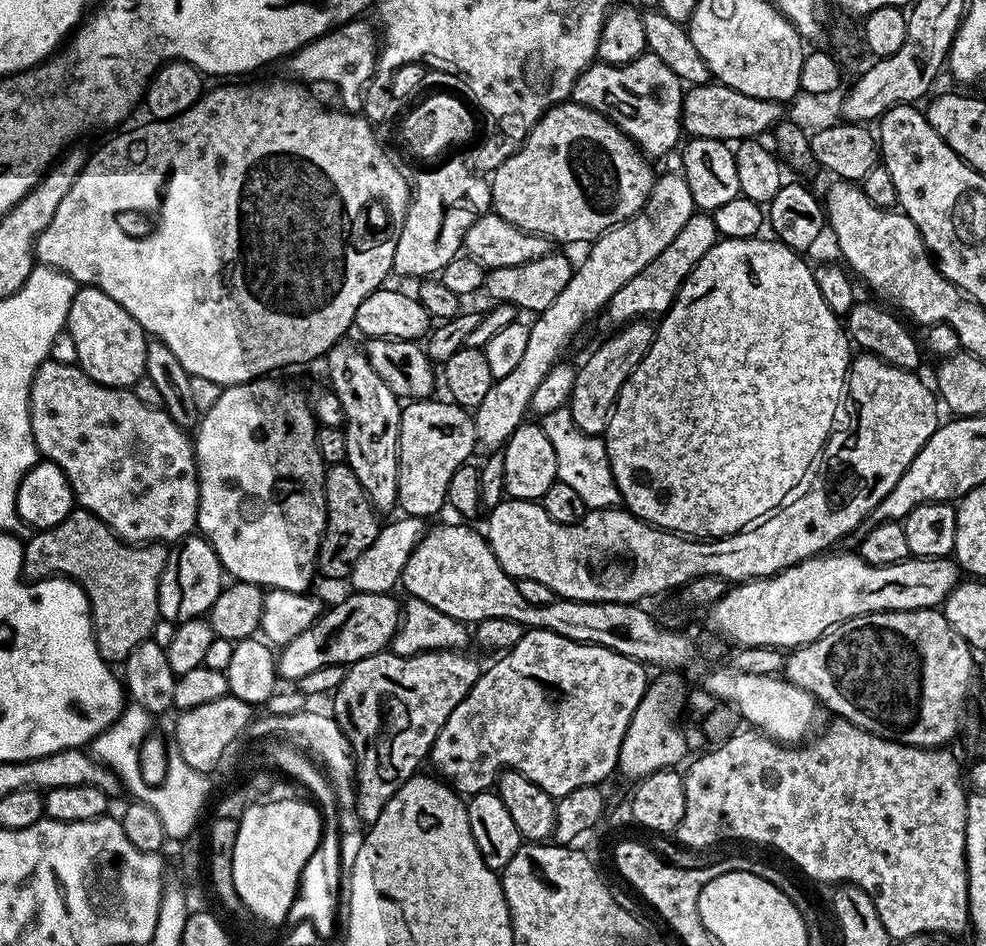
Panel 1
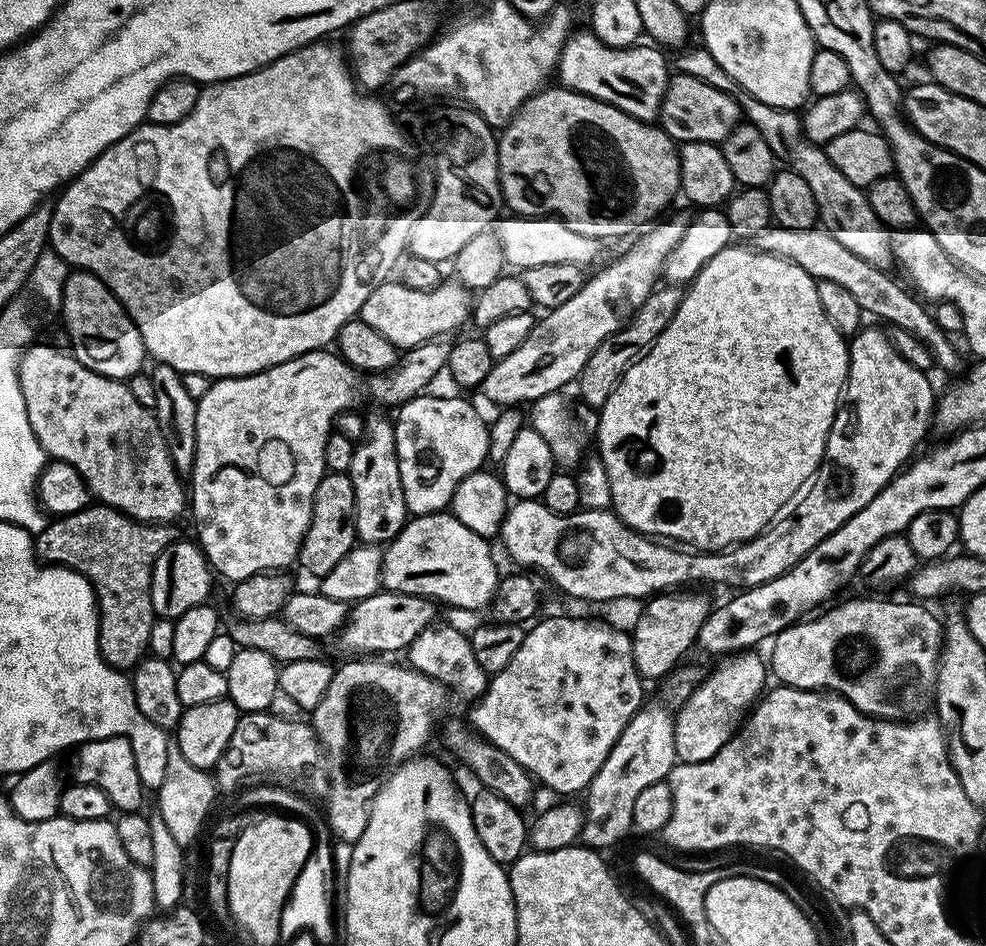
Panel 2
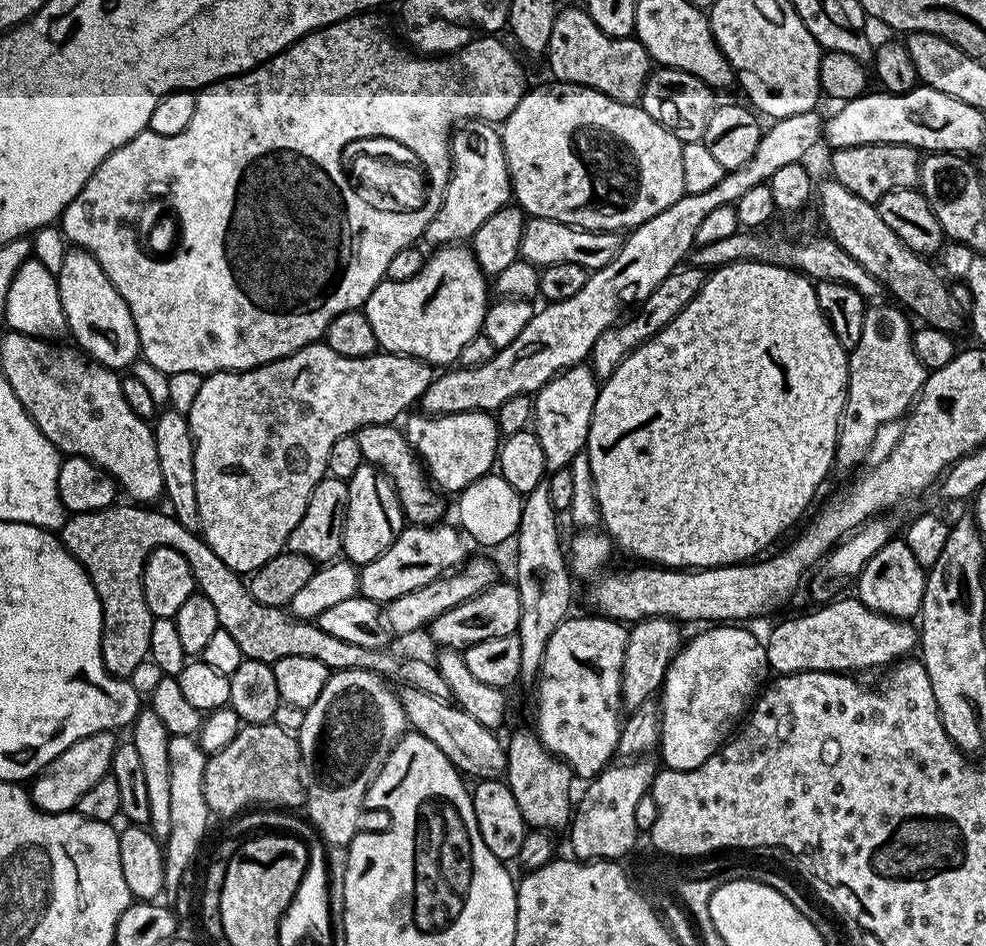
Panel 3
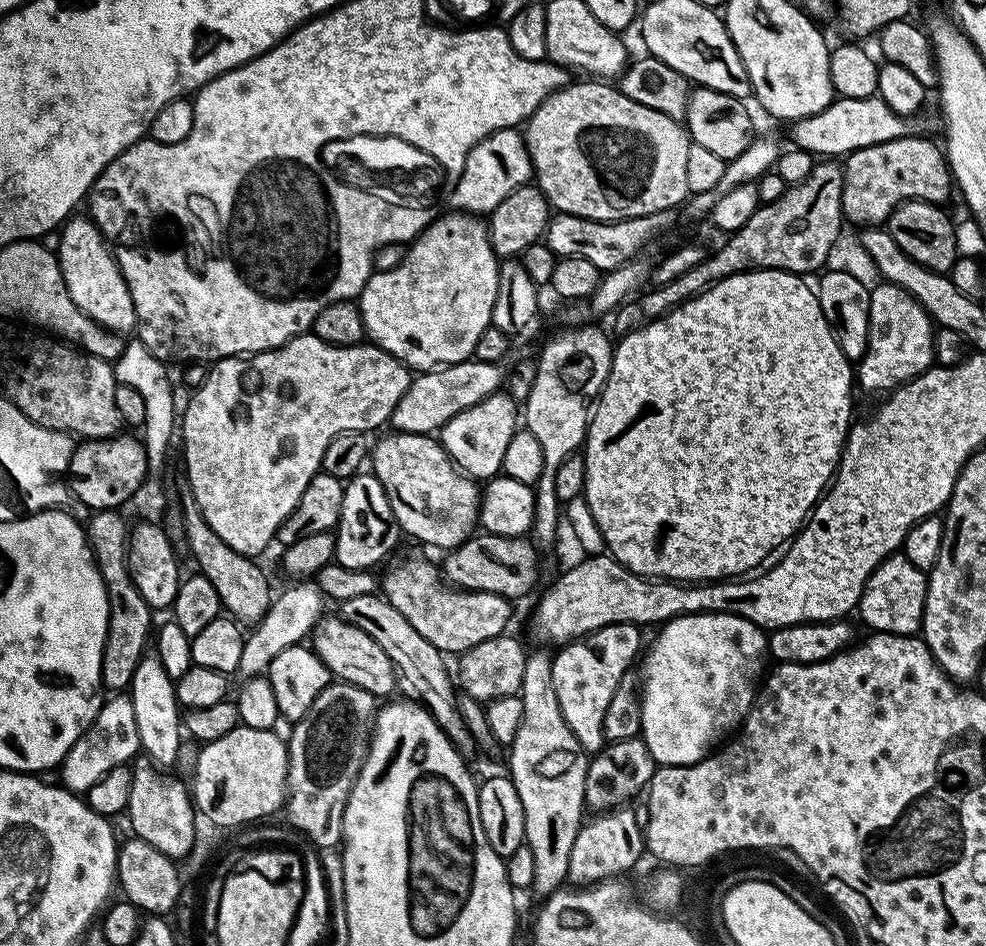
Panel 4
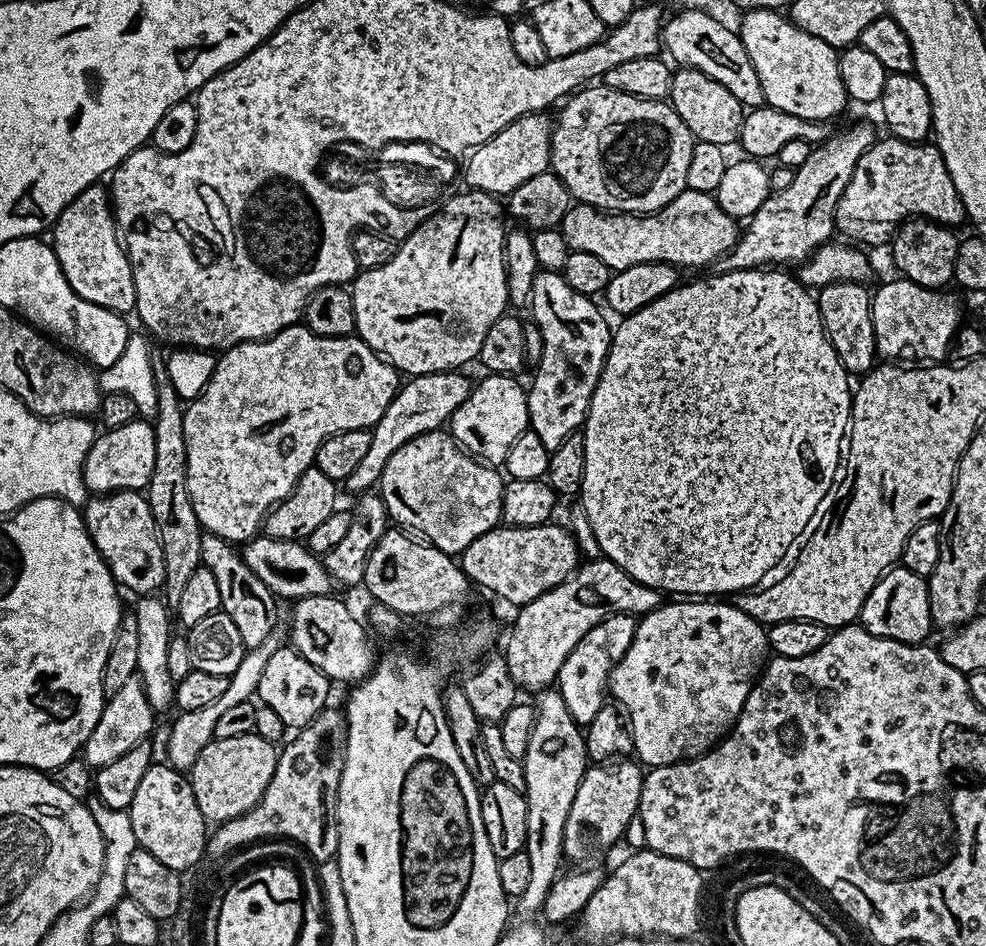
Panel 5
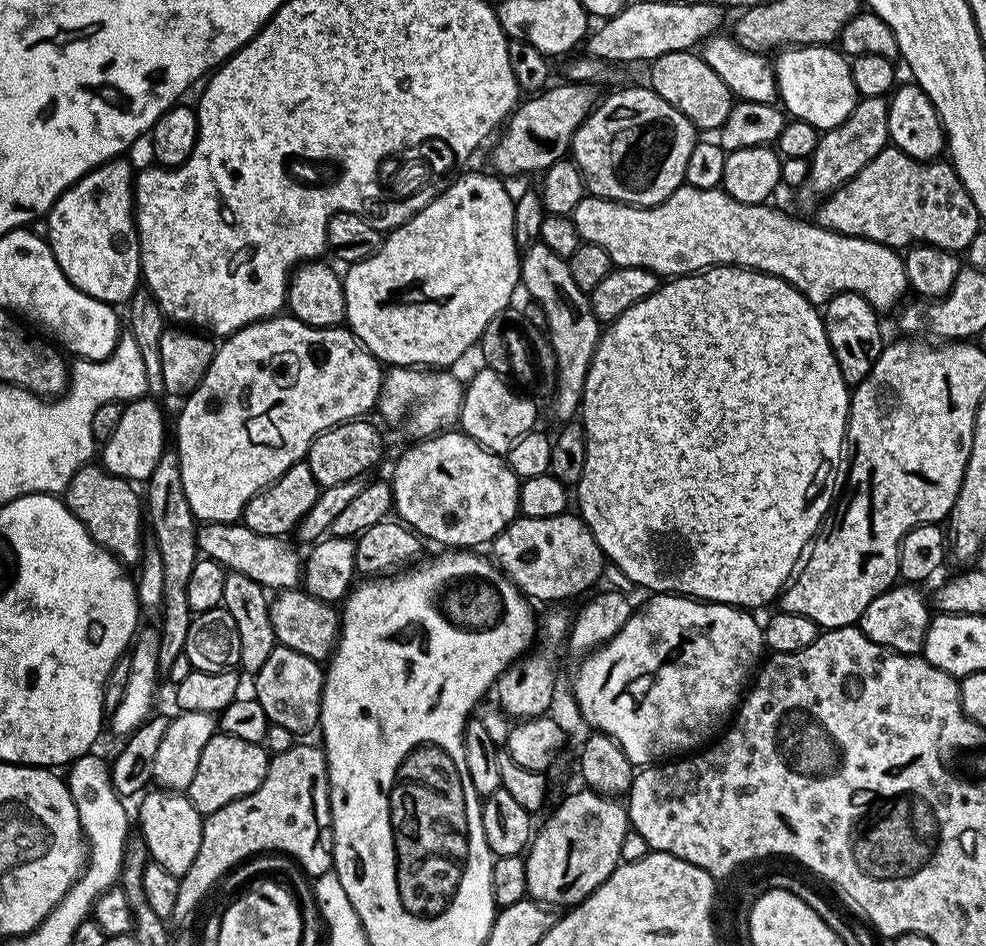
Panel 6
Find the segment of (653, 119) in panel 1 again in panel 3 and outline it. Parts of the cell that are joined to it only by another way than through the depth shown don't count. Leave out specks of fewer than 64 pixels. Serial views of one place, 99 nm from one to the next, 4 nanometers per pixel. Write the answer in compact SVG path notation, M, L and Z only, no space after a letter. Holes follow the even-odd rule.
M561 7L557 11L546 59L557 81L597 88L602 94L627 104L639 101L650 71L648 51L640 45L639 40L608 36L594 26L583 7Z

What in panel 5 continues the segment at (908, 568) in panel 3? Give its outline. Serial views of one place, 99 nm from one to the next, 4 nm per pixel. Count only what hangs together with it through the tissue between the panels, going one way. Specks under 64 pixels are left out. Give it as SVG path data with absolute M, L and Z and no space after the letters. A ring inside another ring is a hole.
M893 566L880 577L870 590L858 617L859 623L870 634L897 640L903 644L923 644L934 632L930 614L930 594L927 579L903 566Z

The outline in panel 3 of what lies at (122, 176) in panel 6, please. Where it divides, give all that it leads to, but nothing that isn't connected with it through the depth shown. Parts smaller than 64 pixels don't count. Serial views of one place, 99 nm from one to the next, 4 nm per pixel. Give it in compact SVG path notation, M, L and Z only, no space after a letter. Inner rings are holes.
M69 250L66 258L62 258L62 270L58 273L56 281L58 282L58 294L62 298L62 310L66 314L68 332L76 339L73 340L75 347L79 348L84 355L89 356L91 360L97 360L104 368L131 369L140 356L138 330L134 326L130 306L126 306L122 294L118 294L118 290L114 286L114 282L110 282L110 278L106 278L102 266L98 266L98 262L89 252Z

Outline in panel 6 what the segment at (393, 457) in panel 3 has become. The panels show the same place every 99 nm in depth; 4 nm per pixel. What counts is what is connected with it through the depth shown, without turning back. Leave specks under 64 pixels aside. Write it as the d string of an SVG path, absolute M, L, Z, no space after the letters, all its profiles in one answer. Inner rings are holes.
M445 430L437 432L435 436L420 438L415 441L413 448L408 448L400 456L400 461L396 464L396 469L390 475L390 483L392 485L392 506L395 515L413 532L419 534L425 541L433 540L436 544L444 544L448 550L472 550L476 544L487 545L489 542L496 539L496 535L507 528L513 520L516 519L520 512L520 485L522 483L520 477L514 474L514 470L507 462L503 455L494 453L489 448L483 448L478 442L474 442L474 438L470 438L466 433L459 430Z

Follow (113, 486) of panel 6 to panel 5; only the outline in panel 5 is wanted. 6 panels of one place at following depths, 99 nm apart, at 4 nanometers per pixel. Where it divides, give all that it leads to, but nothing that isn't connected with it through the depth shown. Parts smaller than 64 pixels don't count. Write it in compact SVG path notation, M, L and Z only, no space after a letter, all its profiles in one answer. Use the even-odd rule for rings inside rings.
M140 492L96 494L83 505L82 515L88 536L121 589L129 588L137 597L151 596L163 589L166 565L147 495Z

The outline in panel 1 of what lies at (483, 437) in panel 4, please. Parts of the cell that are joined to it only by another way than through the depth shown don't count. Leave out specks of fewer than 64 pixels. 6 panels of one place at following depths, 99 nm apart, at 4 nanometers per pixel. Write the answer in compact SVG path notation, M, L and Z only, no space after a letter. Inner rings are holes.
M436 399L414 400L400 409L400 469L396 502L405 516L429 518L440 507L443 509L454 470L469 463L473 459L472 451L478 448L473 413L447 399Z

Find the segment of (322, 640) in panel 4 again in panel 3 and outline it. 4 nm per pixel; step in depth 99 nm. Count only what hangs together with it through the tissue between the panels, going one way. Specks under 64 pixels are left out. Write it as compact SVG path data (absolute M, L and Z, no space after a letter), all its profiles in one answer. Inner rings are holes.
M407 686L401 687L398 695L400 704L408 715L409 725L421 736L430 738L430 742L434 742L434 746L438 746L438 750L442 750L442 754L446 754L446 758L450 758L453 766L465 777L476 776L477 781L498 780L507 773L508 754L493 729L470 718L470 714L466 714L466 710L462 710L451 699L436 698L420 689Z

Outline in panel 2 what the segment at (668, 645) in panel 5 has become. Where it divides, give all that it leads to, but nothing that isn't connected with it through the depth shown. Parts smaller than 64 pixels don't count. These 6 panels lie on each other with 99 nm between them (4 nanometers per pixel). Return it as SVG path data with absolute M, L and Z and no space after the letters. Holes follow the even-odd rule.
M745 650L729 655L725 664L711 669L706 680L679 708L676 716L676 754L683 763L706 762L706 758L714 758L714 754L726 746L728 739L740 731L740 725L761 699L764 683L770 680L765 657L763 660L758 653L756 650Z

